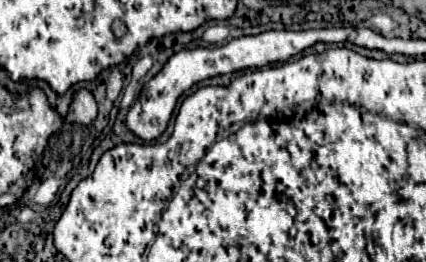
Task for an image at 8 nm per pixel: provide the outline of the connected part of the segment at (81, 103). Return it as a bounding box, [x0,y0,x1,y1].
[64,91,96,125]

